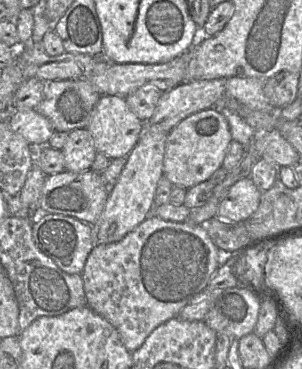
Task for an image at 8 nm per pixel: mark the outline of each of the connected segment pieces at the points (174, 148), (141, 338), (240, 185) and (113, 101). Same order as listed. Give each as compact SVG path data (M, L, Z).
M220 107L209 108L188 116L179 122L167 135L163 162L164 177L174 186L185 189L209 180L212 174L222 167L231 142L229 125L226 118L221 114Z
M153 213L148 216L133 231L128 233L122 240L109 244L95 245L89 254L84 270L81 274L84 283L87 306L95 313L107 320L118 332L123 345L133 353L142 346L146 338L161 324L179 316L181 310L209 284L211 278L223 263L224 252L222 252L211 240L203 225L191 224L189 222L172 222L163 220Z
M250 177L234 183L221 201L217 217L221 220L244 222L259 207L262 192Z
M101 95L86 127L97 153L109 159L125 159L136 145L144 122L131 111L125 98Z

